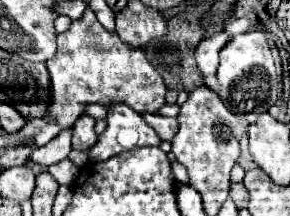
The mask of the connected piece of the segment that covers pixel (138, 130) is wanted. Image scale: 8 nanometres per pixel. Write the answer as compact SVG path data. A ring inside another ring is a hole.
M119 103L109 107L107 129L99 135L97 145L89 149L89 159L105 161L117 153L151 145L161 145L157 133L145 123L141 113Z

